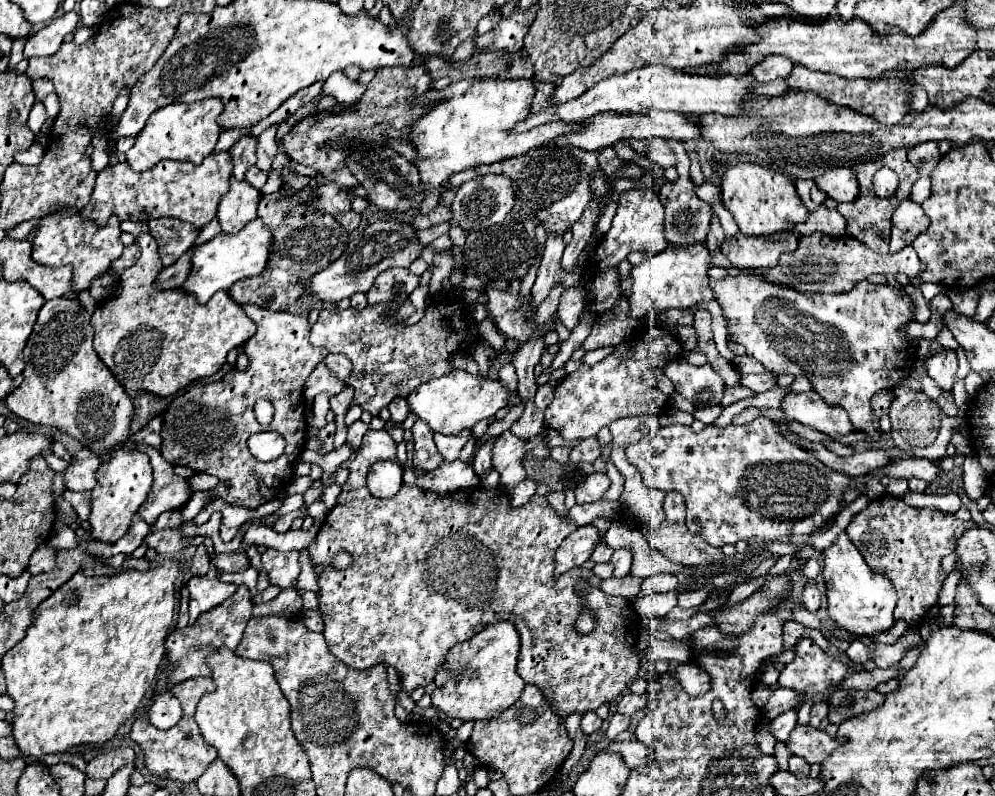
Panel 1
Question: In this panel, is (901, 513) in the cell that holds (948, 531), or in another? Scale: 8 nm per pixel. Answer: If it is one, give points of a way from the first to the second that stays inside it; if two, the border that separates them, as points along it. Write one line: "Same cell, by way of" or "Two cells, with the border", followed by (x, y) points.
Same cell, by way of (922, 533)

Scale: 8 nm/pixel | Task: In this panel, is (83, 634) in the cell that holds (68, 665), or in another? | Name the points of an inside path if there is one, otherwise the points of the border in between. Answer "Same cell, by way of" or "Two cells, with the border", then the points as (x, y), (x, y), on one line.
Same cell, by way of (70, 660)

